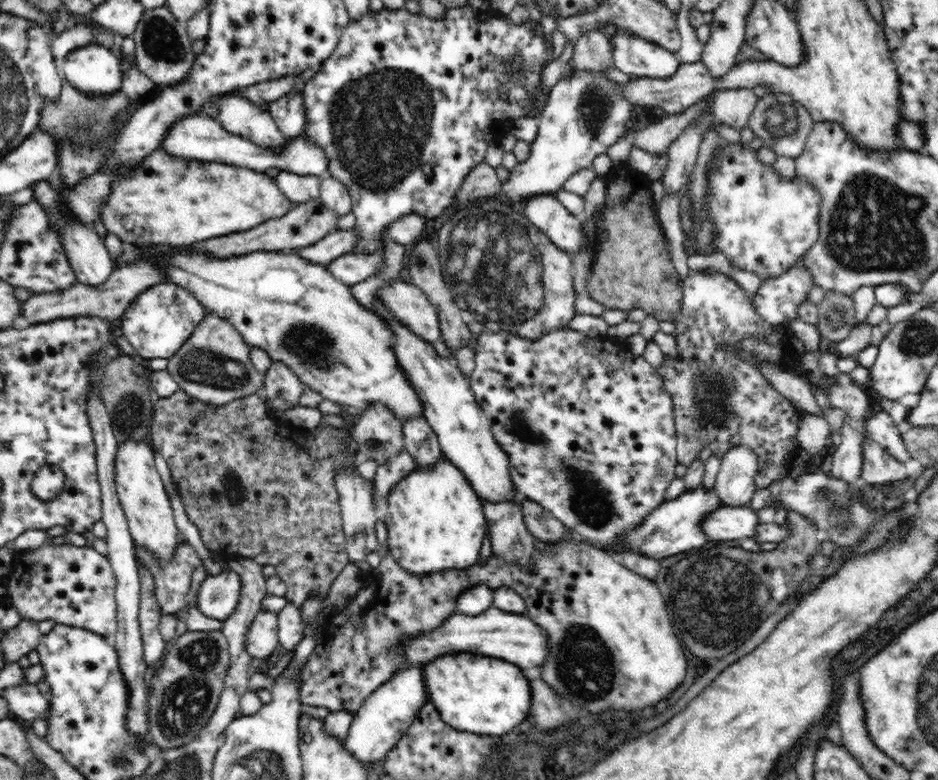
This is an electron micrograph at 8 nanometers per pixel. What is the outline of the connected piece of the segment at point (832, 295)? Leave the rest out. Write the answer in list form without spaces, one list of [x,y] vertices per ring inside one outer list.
[[[826,291],[817,307],[819,314],[816,324],[817,329],[828,345],[847,339],[851,330],[857,326],[854,299],[850,295],[842,295],[842,293],[836,293],[836,291]]]

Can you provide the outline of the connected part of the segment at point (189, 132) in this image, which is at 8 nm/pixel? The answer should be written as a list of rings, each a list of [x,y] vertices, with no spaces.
[[[200,114],[184,116],[182,120],[178,120],[170,128],[166,138],[160,142],[160,146],[166,153],[180,157],[180,159],[216,161],[217,163],[249,168],[259,173],[264,173],[268,168],[278,168],[280,171],[293,172],[302,176],[316,175],[324,178],[328,170],[326,153],[322,151],[322,147],[318,147],[318,143],[314,143],[306,134],[287,137],[283,147],[264,149],[260,145],[254,144],[254,140],[251,141],[246,137],[226,131],[216,118],[204,117]]]

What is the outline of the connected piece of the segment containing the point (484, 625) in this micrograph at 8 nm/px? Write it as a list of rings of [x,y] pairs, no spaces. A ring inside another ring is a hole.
[[[494,606],[478,616],[466,616],[458,612],[448,616],[442,626],[422,636],[410,638],[404,648],[404,664],[425,665],[434,657],[457,652],[470,652],[499,658],[515,664],[520,669],[541,666],[548,658],[548,635],[540,625],[516,613],[506,612]]]

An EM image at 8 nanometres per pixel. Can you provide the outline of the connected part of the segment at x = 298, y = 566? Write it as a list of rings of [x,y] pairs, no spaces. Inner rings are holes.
[[[178,389],[172,396],[168,396],[168,398],[155,398],[154,401],[154,407],[153,407],[153,416],[152,416],[152,425],[151,425],[151,432],[148,439],[151,440],[151,443],[154,445],[154,450],[156,449],[162,456],[164,457],[166,463],[168,463],[168,467],[170,468],[170,471],[172,473],[172,481],[176,486],[177,492],[179,494],[179,497],[181,499],[181,502],[184,506],[185,512],[193,524],[198,528],[198,531],[200,532],[200,537],[202,539],[202,542],[207,547],[208,552],[210,552],[211,558],[215,558],[216,561],[224,561],[231,557],[235,557],[235,560],[238,562],[242,562],[244,557],[250,557],[250,559],[254,559],[259,564],[266,565],[271,564],[275,567],[276,574],[280,575],[280,578],[286,583],[287,591],[285,594],[285,598],[288,601],[292,601],[296,607],[298,607],[298,610],[301,609],[301,604],[310,596],[310,595],[316,595],[316,597],[326,597],[328,596],[329,588],[332,586],[332,583],[334,582],[334,579],[336,576],[338,576],[338,573],[349,563],[349,556],[347,555],[347,552],[345,551],[346,548],[346,538],[344,533],[344,527],[343,527],[343,520],[341,517],[341,506],[340,506],[340,499],[339,494],[337,493],[337,488],[335,487],[334,478],[336,478],[336,470],[338,468],[344,468],[344,466],[347,466],[351,472],[356,472],[356,467],[358,465],[357,458],[355,458],[354,454],[351,454],[352,451],[354,451],[353,445],[355,444],[353,442],[351,434],[344,430],[336,429],[332,426],[326,426],[323,430],[319,430],[316,432],[316,434],[310,435],[310,432],[313,431],[308,430],[309,436],[299,436],[298,434],[294,434],[294,431],[291,432],[291,430],[286,430],[286,428],[278,428],[276,424],[274,424],[274,419],[272,420],[270,418],[269,414],[269,408],[266,402],[266,399],[262,395],[262,393],[257,393],[251,396],[246,396],[242,399],[237,399],[232,401],[229,404],[226,404],[224,406],[214,406],[210,403],[205,403],[200,400],[197,400],[196,398],[193,398],[192,396],[189,396],[186,391],[182,389]],[[240,428],[244,428],[244,436],[248,436],[248,430],[250,432],[262,432],[262,436],[266,438],[266,440],[231,440],[232,432],[236,430],[236,432],[240,432]]]

